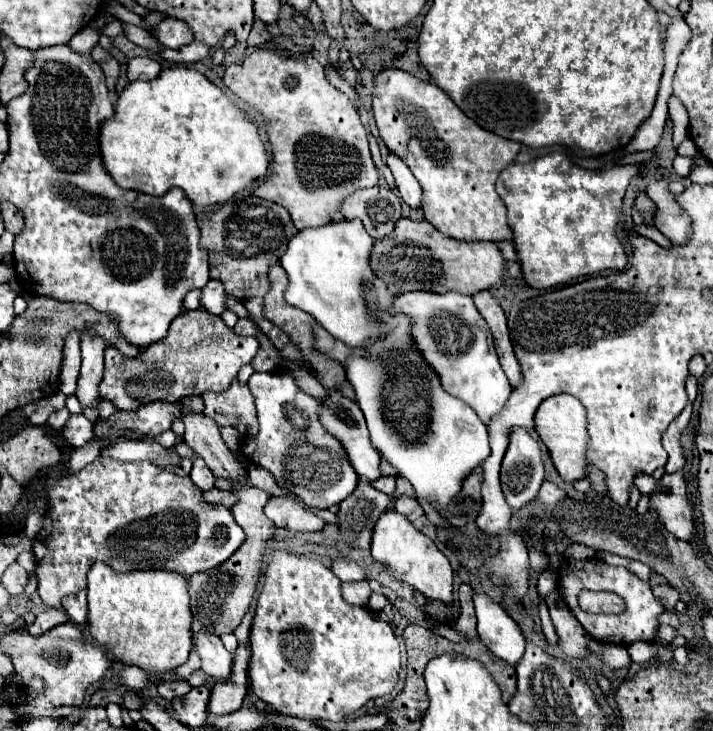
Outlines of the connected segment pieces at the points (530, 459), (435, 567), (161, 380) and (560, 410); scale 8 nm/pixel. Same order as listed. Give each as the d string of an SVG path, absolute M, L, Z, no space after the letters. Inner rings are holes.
M524 429L512 431L510 445L502 459L500 469L502 493L508 505L512 509L524 507L538 495L542 481L544 481L544 467L536 439Z
M386 511L380 515L374 537L372 537L372 557L386 565L396 581L406 583L414 591L422 593L430 601L438 601L444 605L452 605L452 567L448 559L438 551L438 547L428 539L424 533L420 533L404 515L396 511Z
M204 309L180 313L168 329L168 335L136 357L124 357L114 347L104 351L104 379L100 397L110 399L118 409L136 411L150 401L178 401L186 395L202 395L204 391L226 391L244 363L250 363L258 353L256 337L234 333L222 317L210 315ZM130 385L130 393L128 393Z
M566 393L560 395L552 395L548 399L544 399L534 415L534 429L540 435L540 439L544 441L544 445L548 447L550 457L554 459L554 467L558 471L558 475L564 481L578 481L584 477L584 467L586 467L586 459L584 459L584 451L588 445L588 431L586 431L586 411L582 407L582 403Z

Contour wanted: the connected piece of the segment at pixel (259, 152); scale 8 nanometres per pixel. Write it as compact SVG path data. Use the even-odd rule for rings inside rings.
M182 67L162 69L152 81L128 83L114 103L112 119L100 125L100 157L108 175L122 189L164 195L172 187L180 187L194 205L202 207L228 201L254 179L266 175L270 163L256 125L202 73Z

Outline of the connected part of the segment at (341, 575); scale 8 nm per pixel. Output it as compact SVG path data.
M342 557L332 561L332 571L336 573L336 577L340 581L364 581L366 579L364 569L358 563L354 563L350 559L342 559Z

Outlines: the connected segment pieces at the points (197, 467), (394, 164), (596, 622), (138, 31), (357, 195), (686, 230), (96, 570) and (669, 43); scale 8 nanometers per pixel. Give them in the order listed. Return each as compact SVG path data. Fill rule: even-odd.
M196 457L196 461L194 461L194 469L192 469L192 473L190 473L190 477L192 477L192 481L202 489L202 491L208 491L208 467L204 465L204 461L200 459L200 457Z
M394 153L388 155L386 159L386 165L390 167L392 175L394 175L394 181L396 181L396 187L400 191L400 197L404 199L404 203L412 209L420 209L420 199L422 199L422 189L416 181L416 177L412 175L412 171L408 169L408 165Z
M564 559L560 565L560 591L574 613L574 617L580 621L580 625L592 635L592 639L600 643L612 643L612 645L622 645L628 647L634 641L652 641L658 631L658 615L664 611L664 607L656 601L652 595L652 589L646 581L640 581L636 575L628 573L624 567L610 567L600 559L586 559L586 561L574 561L574 559ZM580 591L610 591L616 593L624 599L626 611L620 615L592 615L580 609L578 605L578 595Z
M122 23L122 27L124 27L124 35L132 43L136 43L140 47L160 47L162 49L162 45L158 45L158 41L146 29L142 29L138 25L130 25L130 23Z
M378 185L358 189L342 201L340 213L346 219L362 219L368 235L380 239L390 235L394 223L400 219L400 197L392 193L392 189Z
M666 179L650 183L646 193L656 203L656 227L660 229L660 233L666 235L672 243L686 243L692 235L690 219L688 215L684 215L684 211L680 211L678 203L674 203L674 195L668 191Z
M96 563L88 571L88 631L104 647L112 649L116 661L136 665L150 673L164 673L186 663L192 651L192 613L188 581L172 571L128 571L116 573L106 563Z
M671 17L668 26L668 39L664 45L664 75L674 77L678 57L684 45L690 41L692 33L683 17Z

